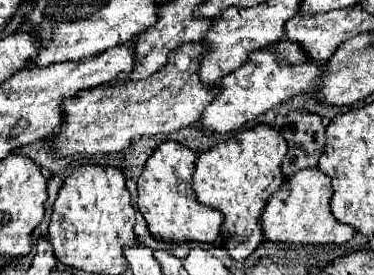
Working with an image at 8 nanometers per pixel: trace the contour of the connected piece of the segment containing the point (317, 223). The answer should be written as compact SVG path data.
M308 168L292 176L292 180L284 180L280 192L274 192L262 212L262 230L266 242L286 242L286 244L310 244L310 246L326 246L326 244L346 244L354 238L356 230L338 224L330 212L330 176L318 172L318 168Z

